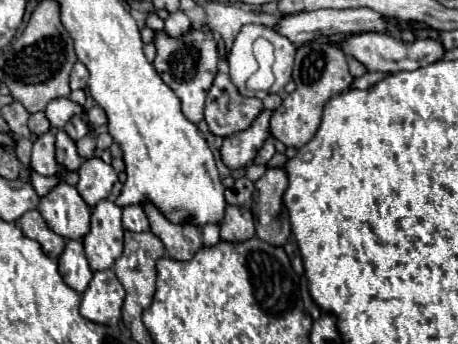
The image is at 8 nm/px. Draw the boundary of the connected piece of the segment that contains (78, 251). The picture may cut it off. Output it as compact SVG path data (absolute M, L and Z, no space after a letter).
M68 240L62 256L58 258L58 272L64 278L64 282L82 294L90 280L92 280L92 270L88 266L88 260L84 256L84 246L80 240Z

